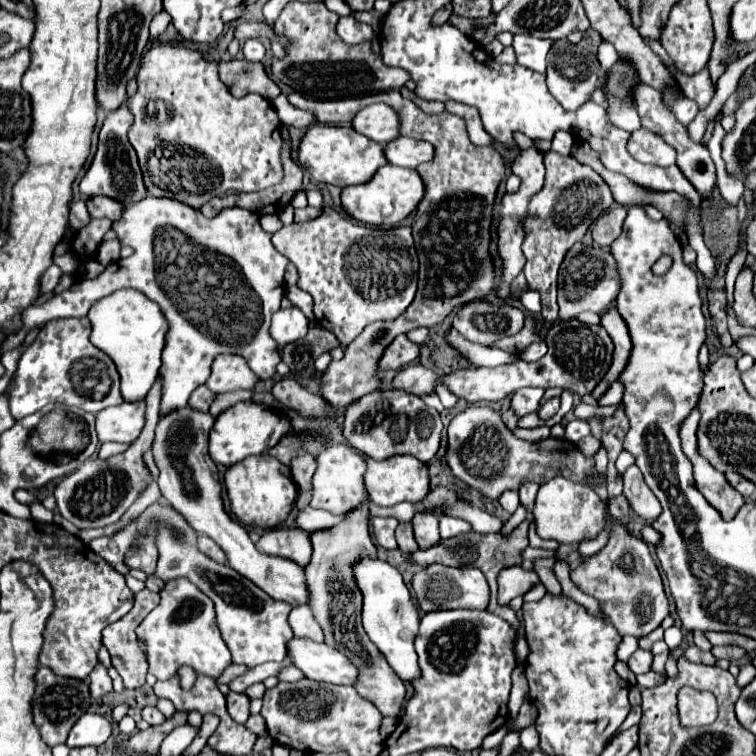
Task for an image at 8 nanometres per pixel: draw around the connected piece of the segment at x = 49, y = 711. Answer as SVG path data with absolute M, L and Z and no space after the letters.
M42 666L36 672L36 692L34 692L34 700L32 700L32 714L34 714L34 722L42 732L42 740L48 746L56 746L56 744L64 744L66 742L66 734L70 732L70 728L74 726L74 722L86 714L90 710L90 690L88 690L88 680L78 680L78 678L64 678L54 674L50 668Z

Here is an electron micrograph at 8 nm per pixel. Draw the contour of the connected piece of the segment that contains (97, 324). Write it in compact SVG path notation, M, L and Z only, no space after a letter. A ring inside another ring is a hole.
M124 288L98 300L90 308L88 318L92 322L92 344L106 352L120 372L124 400L136 402L138 398L144 398L156 382L160 354L166 344L168 320L164 318L160 306L152 302L146 294L132 288Z

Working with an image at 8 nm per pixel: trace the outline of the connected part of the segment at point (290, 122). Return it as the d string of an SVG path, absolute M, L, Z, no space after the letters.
M280 94L278 98L272 100L272 106L282 122L282 126L286 128L298 128L298 130L306 130L310 128L312 124L316 124L316 116L312 110L302 110L302 108L296 108L292 106L284 94Z

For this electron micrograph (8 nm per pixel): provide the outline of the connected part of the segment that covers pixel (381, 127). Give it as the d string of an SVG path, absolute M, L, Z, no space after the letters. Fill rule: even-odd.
M372 104L362 108L356 114L352 126L360 134L366 134L368 138L374 138L382 144L392 142L400 136L400 116L388 104Z

